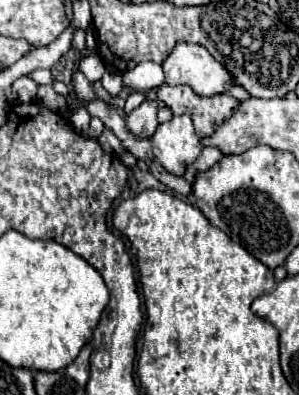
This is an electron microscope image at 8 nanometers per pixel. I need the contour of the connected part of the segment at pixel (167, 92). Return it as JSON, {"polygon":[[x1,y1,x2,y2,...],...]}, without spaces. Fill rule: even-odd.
{"polygon":[[163,84,157,90,157,98,173,110,173,114,193,116,197,136,211,136,217,124,223,124,237,110,237,100,229,94,219,94,213,98,197,96,189,86,169,86]]}

